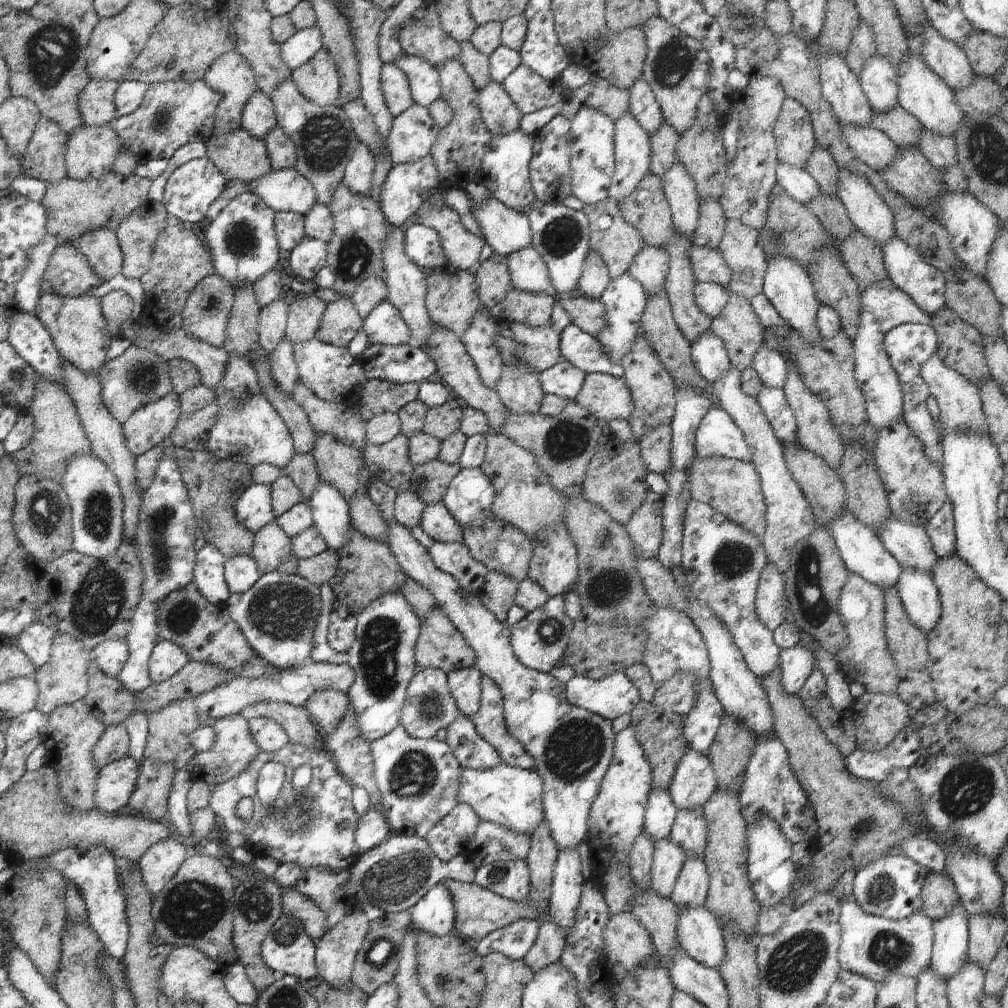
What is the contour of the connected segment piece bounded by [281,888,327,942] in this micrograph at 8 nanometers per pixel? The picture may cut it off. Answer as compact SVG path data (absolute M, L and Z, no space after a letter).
M295 888L287 889L282 894L281 907L283 915L291 915L298 919L306 934L315 942L326 933L326 913L313 900L300 894Z

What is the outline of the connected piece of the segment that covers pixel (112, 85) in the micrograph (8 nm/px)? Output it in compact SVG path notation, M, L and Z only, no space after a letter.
M90 78L88 84L77 94L84 125L113 124L117 118L114 99L119 83L118 81Z

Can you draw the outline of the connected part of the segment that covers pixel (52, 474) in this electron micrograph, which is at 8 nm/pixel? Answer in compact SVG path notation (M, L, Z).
M37 374L33 401L26 412L34 417L34 434L24 448L10 454L11 459L16 461L21 476L34 475L60 485L69 459L91 452L91 444L82 428L75 404L62 386L48 382Z

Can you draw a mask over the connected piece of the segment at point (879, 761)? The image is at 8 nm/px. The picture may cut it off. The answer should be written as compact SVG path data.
M911 714L909 724L906 725L896 738L882 751L853 750L848 756L843 757L846 768L859 779L868 779L881 783L894 769L909 769L921 757L921 738L911 726Z

